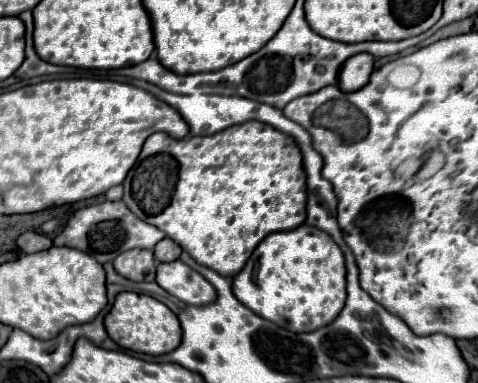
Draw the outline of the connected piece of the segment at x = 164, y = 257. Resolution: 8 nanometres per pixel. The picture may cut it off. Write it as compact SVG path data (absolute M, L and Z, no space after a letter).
M169 237L161 239L155 245L155 259L157 261L175 261L175 259L179 259L179 255L181 255L181 247Z

